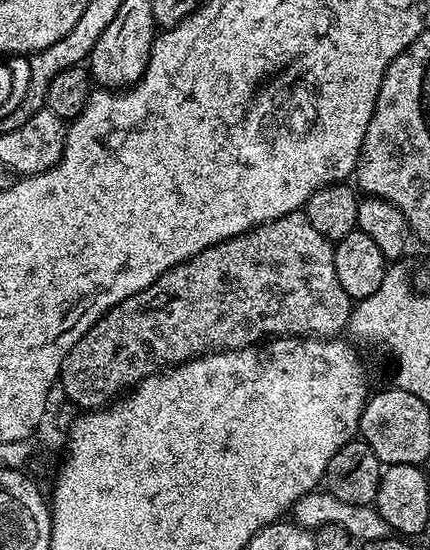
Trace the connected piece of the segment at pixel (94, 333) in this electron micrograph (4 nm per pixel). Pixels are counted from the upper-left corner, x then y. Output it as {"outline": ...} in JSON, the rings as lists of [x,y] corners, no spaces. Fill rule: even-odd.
{"outline":[[[305,212],[289,213],[200,251],[200,255],[164,271],[144,291],[109,309],[68,351],[62,364],[60,389],[72,404],[79,405],[79,410],[93,411],[133,390],[146,377],[203,353],[245,349],[267,339],[291,335],[337,338],[341,334],[338,332],[351,324],[351,308],[352,298],[336,279],[334,245],[308,223]]]}

